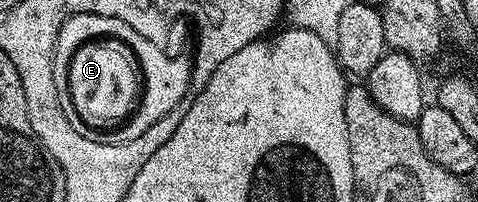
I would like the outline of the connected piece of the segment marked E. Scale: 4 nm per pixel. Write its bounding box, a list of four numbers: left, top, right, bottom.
[69,33,139,143]

